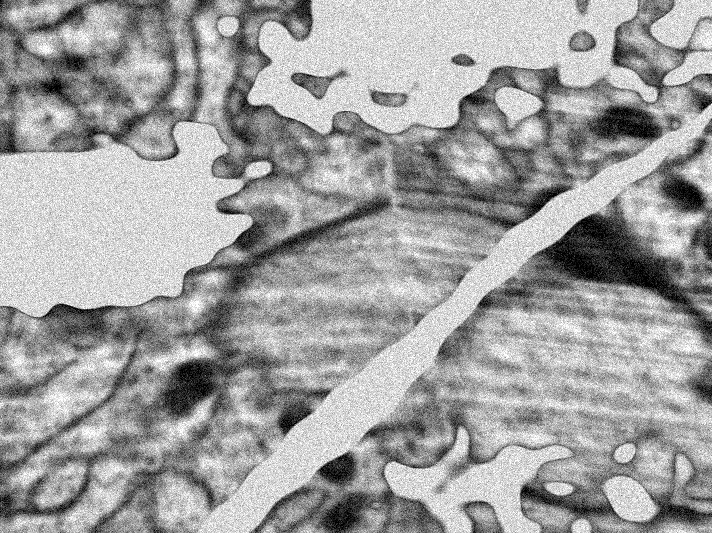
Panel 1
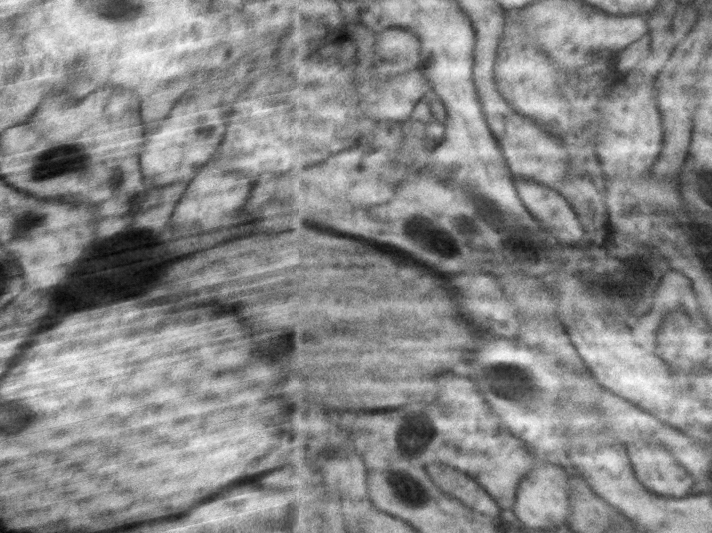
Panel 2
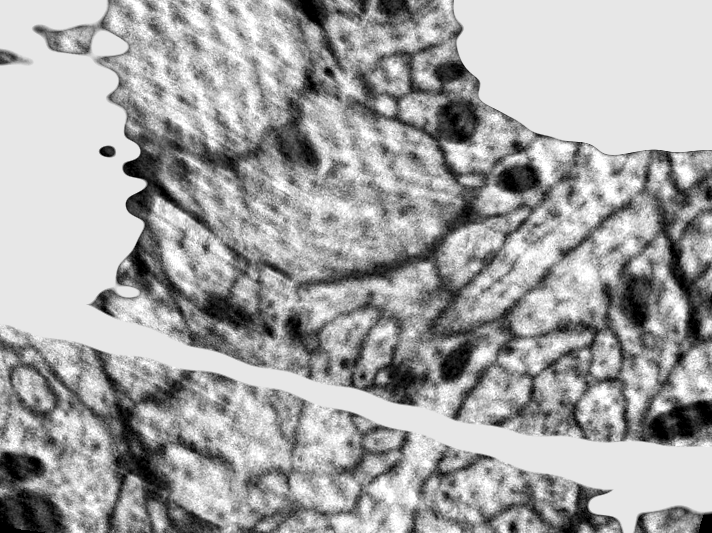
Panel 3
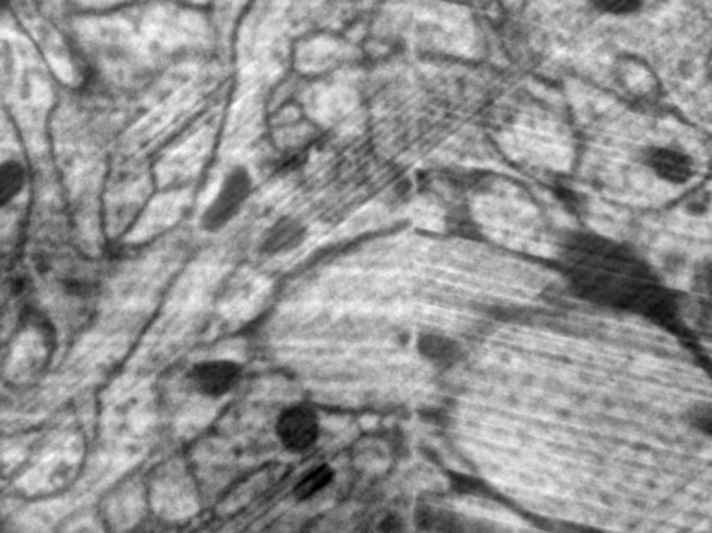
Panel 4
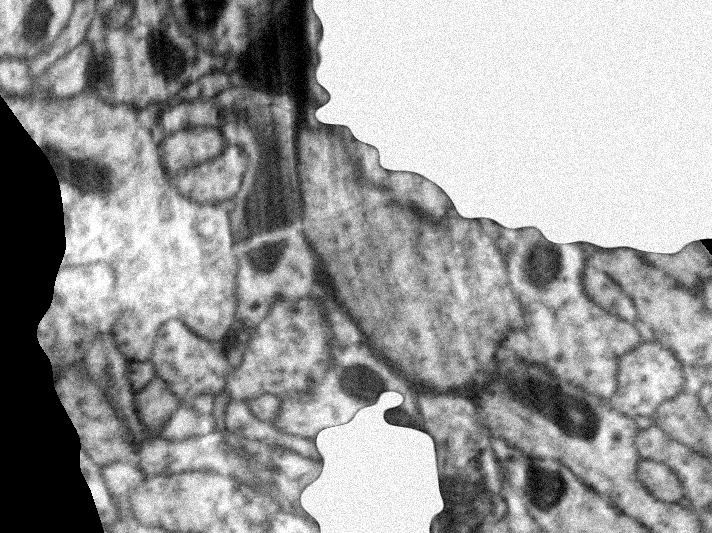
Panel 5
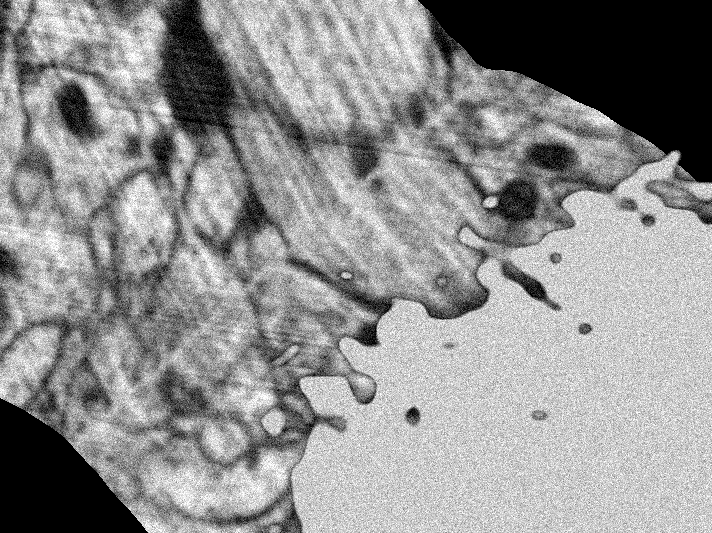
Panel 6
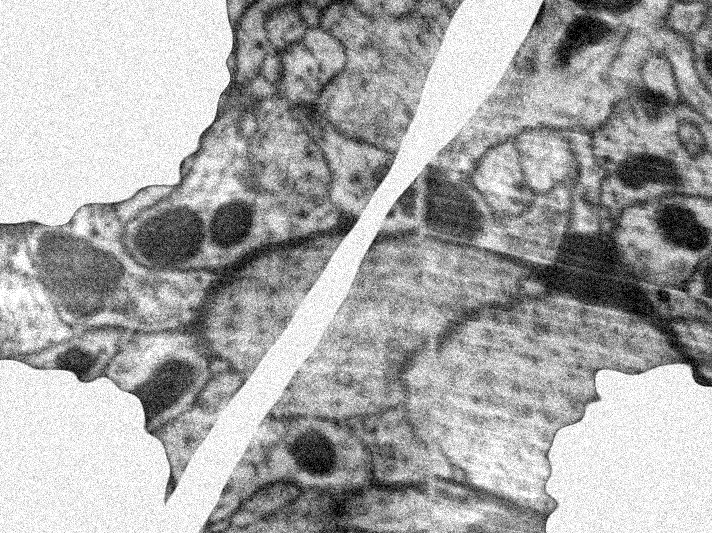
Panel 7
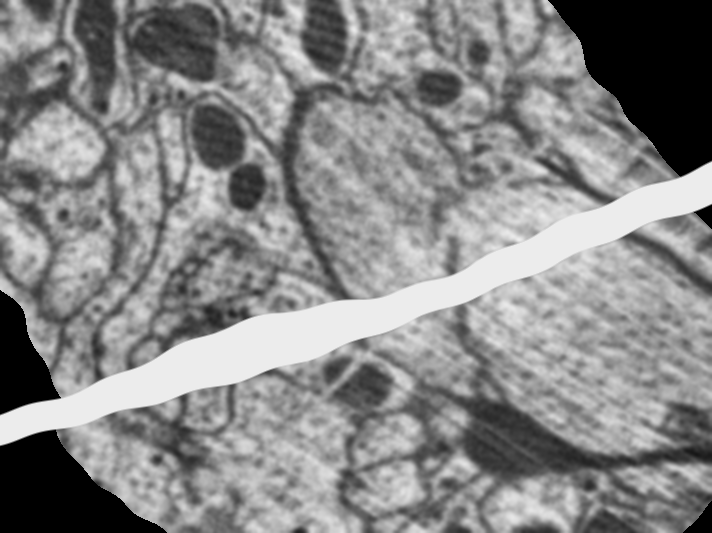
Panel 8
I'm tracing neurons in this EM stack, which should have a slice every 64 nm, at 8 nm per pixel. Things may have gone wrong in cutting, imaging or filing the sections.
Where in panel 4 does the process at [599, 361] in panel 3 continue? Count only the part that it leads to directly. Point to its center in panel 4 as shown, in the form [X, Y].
[84, 218]

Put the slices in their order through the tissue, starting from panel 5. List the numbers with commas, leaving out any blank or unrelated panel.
5, 7, 8, 1, 2, 6, 4, 3

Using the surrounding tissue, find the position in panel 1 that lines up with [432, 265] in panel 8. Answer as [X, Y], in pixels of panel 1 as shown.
[418, 297]

